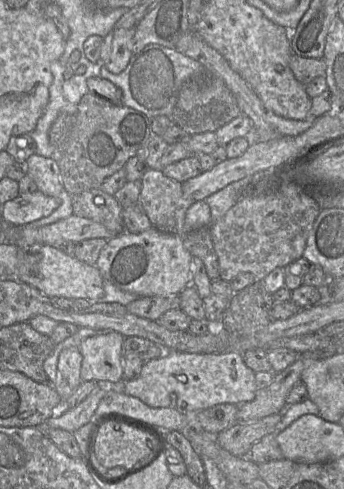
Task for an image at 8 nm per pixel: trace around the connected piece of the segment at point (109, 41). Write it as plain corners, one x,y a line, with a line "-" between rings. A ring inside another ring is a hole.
136,28
113,29
104,37
100,63
111,73
121,73
133,55
132,46

